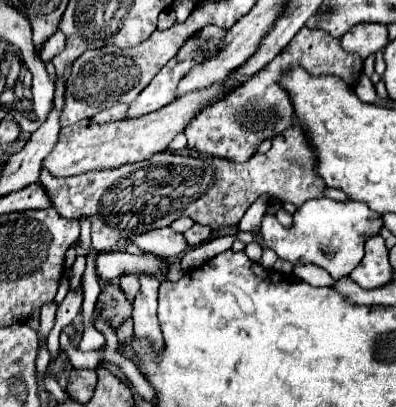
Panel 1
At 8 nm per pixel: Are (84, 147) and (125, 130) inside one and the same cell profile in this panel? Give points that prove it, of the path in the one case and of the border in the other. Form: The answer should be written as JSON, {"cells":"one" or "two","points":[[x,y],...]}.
{"cells":"one","points":[[98,151]]}

